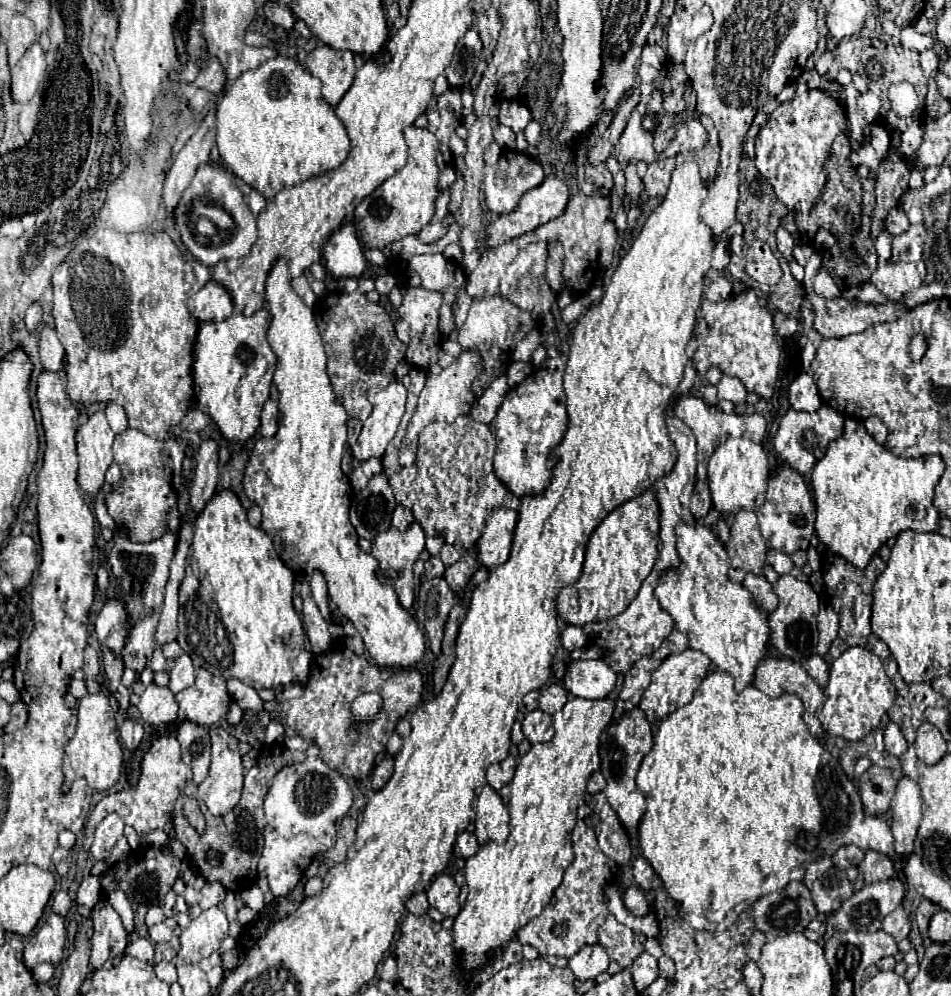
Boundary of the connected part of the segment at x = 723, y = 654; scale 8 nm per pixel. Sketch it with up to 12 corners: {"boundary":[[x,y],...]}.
{"boundary":[[682,522],[654,596],[742,692],[770,642],[726,548]]}

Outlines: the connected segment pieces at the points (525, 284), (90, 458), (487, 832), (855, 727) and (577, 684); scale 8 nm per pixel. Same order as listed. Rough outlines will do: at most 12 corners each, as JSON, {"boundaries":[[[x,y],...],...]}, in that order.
{"boundaries":[[[546,242],[520,250],[500,294],[528,312],[552,304]],[[102,410],[76,430],[78,478],[96,494],[112,464],[112,440]],[[496,790],[478,796],[474,834],[480,844],[506,842],[510,812]],[[880,656],[832,662],[820,724],[850,742],[896,700]],[[574,660],[564,686],[586,700],[604,700],[616,672],[596,660]]]}

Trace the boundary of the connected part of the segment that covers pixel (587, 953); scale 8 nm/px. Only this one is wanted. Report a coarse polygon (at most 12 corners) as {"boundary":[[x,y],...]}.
{"boundary":[[600,944],[582,948],[568,968],[576,980],[594,980],[610,960]]}

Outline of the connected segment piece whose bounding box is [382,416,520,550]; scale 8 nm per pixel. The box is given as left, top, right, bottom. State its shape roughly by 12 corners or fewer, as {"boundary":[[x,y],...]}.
{"boundary":[[470,416],[432,422],[384,474],[426,536],[468,550],[496,508],[496,442]]}

